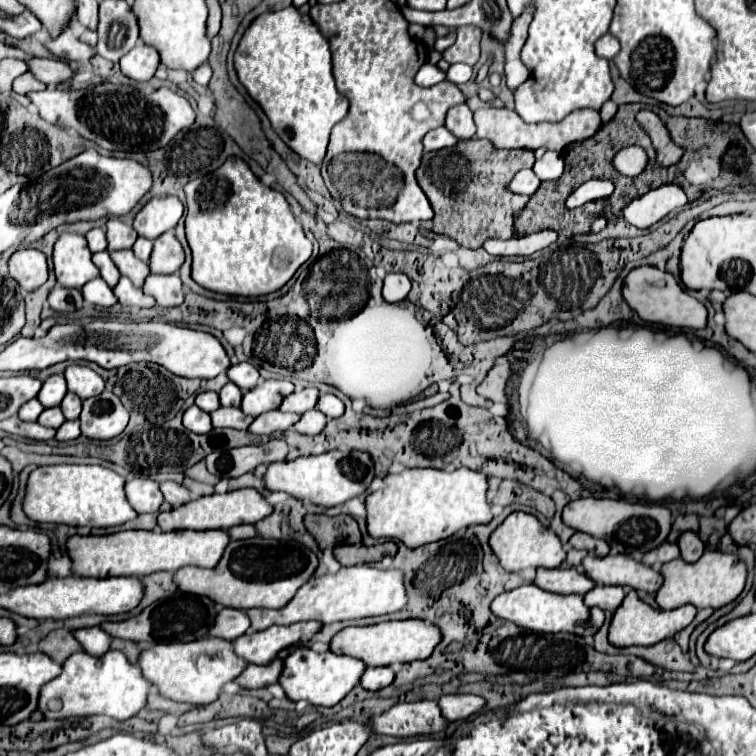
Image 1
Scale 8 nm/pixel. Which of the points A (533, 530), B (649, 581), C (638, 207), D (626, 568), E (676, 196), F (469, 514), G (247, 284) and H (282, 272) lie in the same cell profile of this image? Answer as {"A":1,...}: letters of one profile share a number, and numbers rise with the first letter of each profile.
{"A":1,"B":2,"C":3,"D":2,"E":3,"F":4,"G":5,"H":5}

